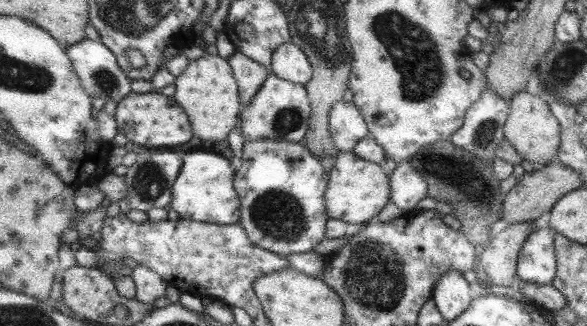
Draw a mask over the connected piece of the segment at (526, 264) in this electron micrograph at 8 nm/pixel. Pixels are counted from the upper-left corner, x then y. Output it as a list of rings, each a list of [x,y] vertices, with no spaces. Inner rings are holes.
[[[547,227],[535,228],[518,252],[517,275],[520,280],[537,284],[551,284],[557,272],[554,255],[554,236]]]

